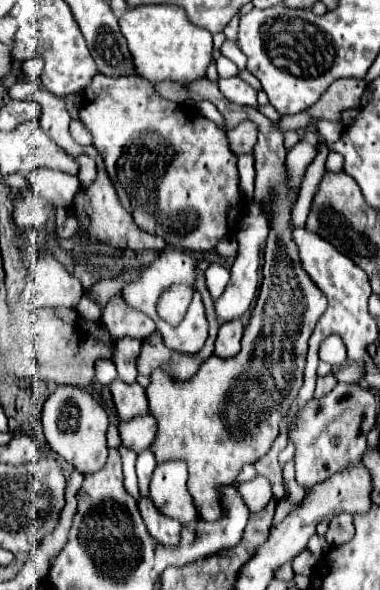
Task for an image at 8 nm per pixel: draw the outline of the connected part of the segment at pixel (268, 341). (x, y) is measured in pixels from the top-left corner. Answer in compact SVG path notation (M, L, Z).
M208 76L198 78L198 82L192 82L190 86L178 86L176 82L160 82L154 86L154 90L172 102L184 102L184 104L196 104L198 100L210 100L218 112L226 118L228 128L236 128L244 120L252 120L258 126L258 142L254 146L254 202L266 202L270 206L270 234L266 238L264 246L264 266L262 266L262 284L260 294L256 298L256 306L250 314L250 322L244 328L242 338L242 350L232 358L220 358L210 356L208 362L204 362L190 380L178 382L172 380L164 370L154 370L151 382L146 388L148 402L152 404L152 416L156 418L156 438L150 444L152 454L156 456L156 462L168 462L168 460L184 460L188 464L188 490L194 496L196 508L200 516L206 522L214 522L220 518L220 488L230 486L244 464L252 464L260 460L270 448L272 442L278 436L280 420L288 414L292 402L296 400L296 394L304 380L304 366L306 366L306 352L308 352L308 338L318 322L318 318L326 310L326 296L318 292L318 286L310 282L310 276L302 270L302 260L298 258L298 246L292 238L292 206L298 200L298 194L290 194L286 190L286 148L284 148L284 134L270 122L258 108L250 106L238 106L224 98L224 94L218 90L216 82L210 82Z

